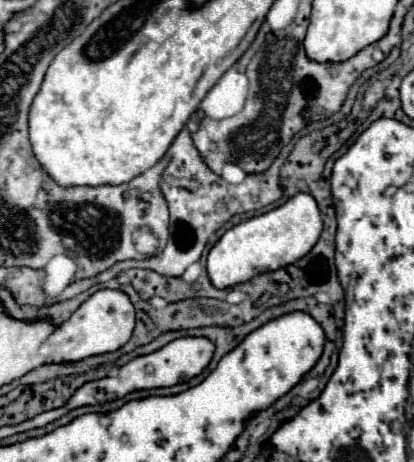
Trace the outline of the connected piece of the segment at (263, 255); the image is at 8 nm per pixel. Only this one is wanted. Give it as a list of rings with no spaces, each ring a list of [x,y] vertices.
[[[301,192],[261,216],[239,222],[229,228],[207,254],[207,274],[215,288],[229,288],[247,282],[257,274],[283,268],[305,256],[317,242],[323,220],[313,196]]]

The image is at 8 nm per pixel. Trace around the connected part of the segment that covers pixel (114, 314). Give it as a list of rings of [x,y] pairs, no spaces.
[[[97,290],[93,296],[89,296],[67,322],[63,322],[55,334],[47,340],[45,348],[49,348],[49,360],[51,362],[75,362],[83,360],[93,354],[105,354],[119,350],[133,332],[135,326],[135,308],[129,300],[129,296],[121,290]]]

